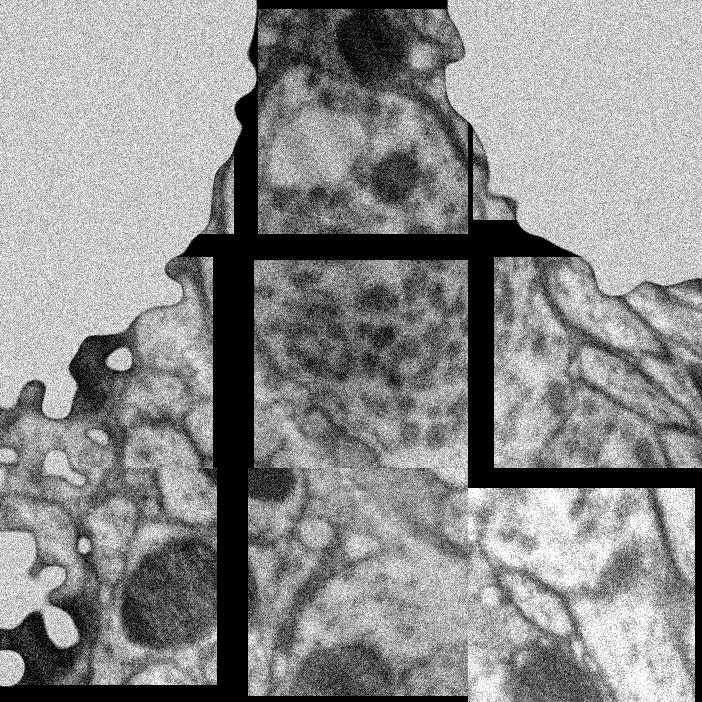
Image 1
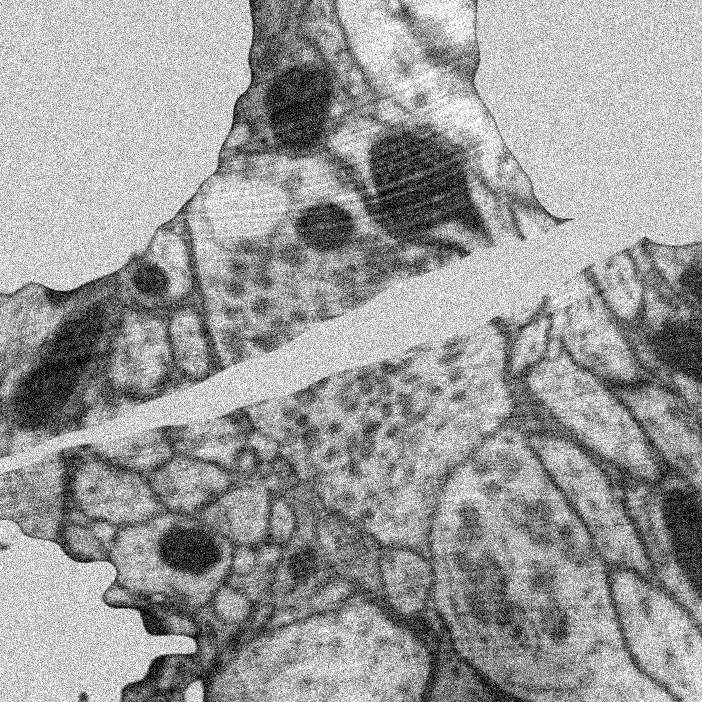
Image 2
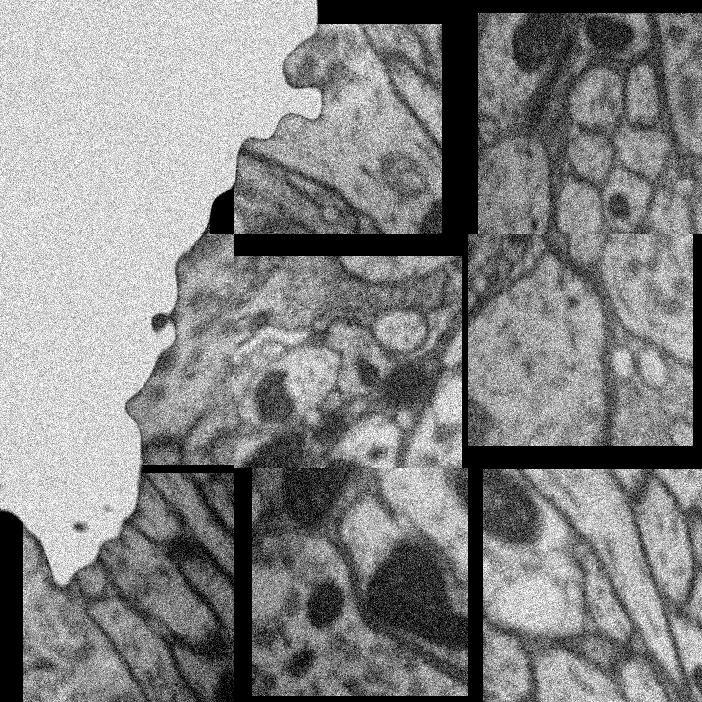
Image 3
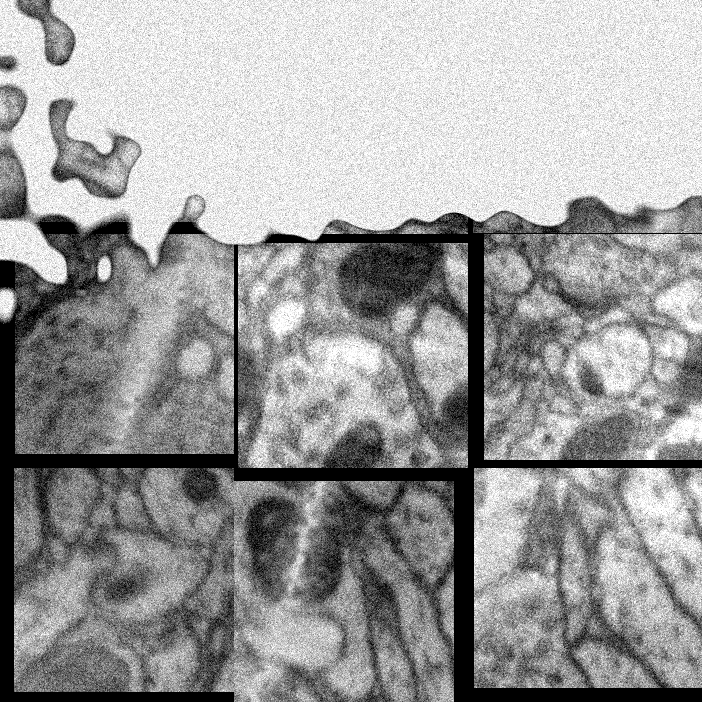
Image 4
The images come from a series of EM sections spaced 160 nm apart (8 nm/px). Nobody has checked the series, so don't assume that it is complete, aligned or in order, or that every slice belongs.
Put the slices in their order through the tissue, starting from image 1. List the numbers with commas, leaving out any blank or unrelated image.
1, 2, 3, 4

